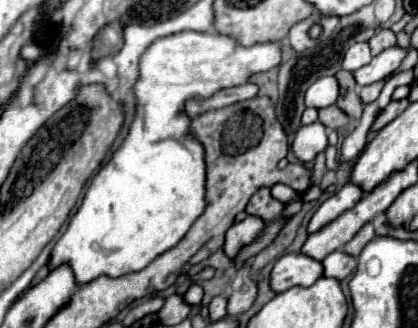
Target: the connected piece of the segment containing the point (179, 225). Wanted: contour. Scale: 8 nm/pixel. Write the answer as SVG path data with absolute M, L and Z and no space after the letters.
M183 30L157 38L139 58L139 76L133 86L137 100L135 116L129 124L127 136L113 152L111 160L93 176L81 208L69 220L65 234L57 240L51 252L49 268L57 268L61 260L69 260L77 272L77 280L91 282L97 276L123 276L143 270L155 256L179 244L191 224L205 210L205 148L191 132L191 118L185 112L189 100L205 100L215 92L239 84L247 84L257 72L267 72L281 62L281 44L253 44L241 46L235 38L219 32Z

